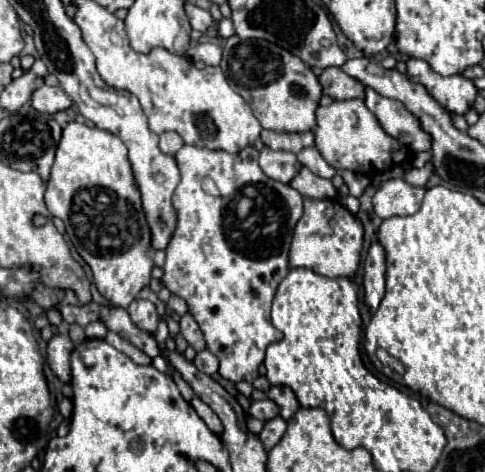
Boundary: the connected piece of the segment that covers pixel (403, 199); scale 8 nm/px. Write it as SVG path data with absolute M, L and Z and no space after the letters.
M402 178L386 180L378 186L378 192L372 198L374 212L384 220L392 216L416 214L424 198L424 192L426 188L414 188Z

